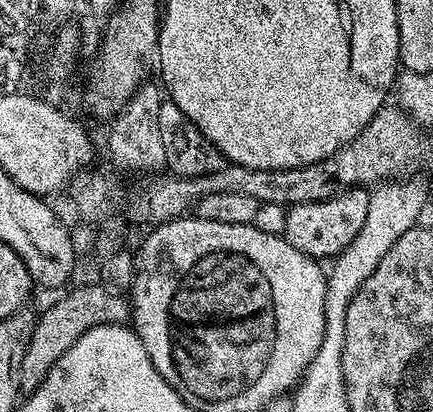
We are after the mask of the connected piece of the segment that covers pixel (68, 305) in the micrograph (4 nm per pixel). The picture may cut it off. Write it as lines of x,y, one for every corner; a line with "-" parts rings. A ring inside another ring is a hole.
100,282
94,284
81,284
78,288
70,287
49,309
38,315
37,325
35,326
35,334
31,334
31,343
27,346
27,355
23,358
23,370
21,371
22,389
32,390
41,385
41,380
47,378
47,374
51,370
51,366
55,366
55,362
59,362
59,358
63,358
63,354
67,354
67,350
71,350
71,346
75,342
79,342
79,338
83,338
83,334
87,334
87,330
91,330
96,324
125,324
131,316
131,304
128,299
125,300
120,291
106,288

